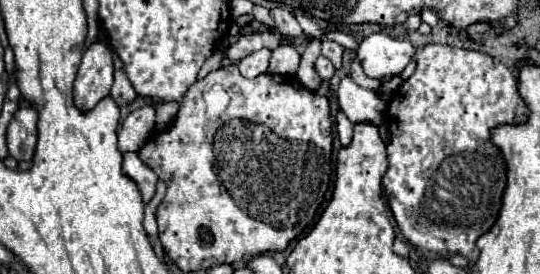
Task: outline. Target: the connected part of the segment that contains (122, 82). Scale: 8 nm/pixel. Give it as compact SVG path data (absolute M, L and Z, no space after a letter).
M114 54L114 86L112 86L112 90L110 90L110 96L122 106L124 102L132 102L138 94L136 94L136 90L134 90L134 86L130 84L130 80L128 80L128 76L124 74L124 70L122 70L122 62L120 62L120 58Z

